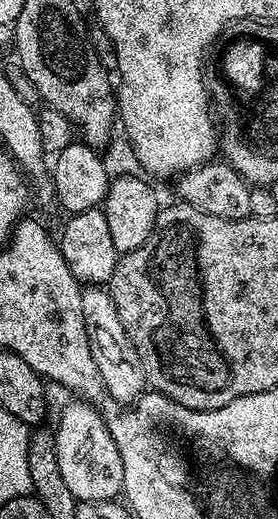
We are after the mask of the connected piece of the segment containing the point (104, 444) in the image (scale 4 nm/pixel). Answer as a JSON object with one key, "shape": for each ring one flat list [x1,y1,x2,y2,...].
{"shape":[[88,401,70,402,62,411,65,412,61,420,55,423,55,434,59,470,63,472,63,481,67,481,67,489,71,489,78,501,117,499,123,491,123,461,105,418]]}

